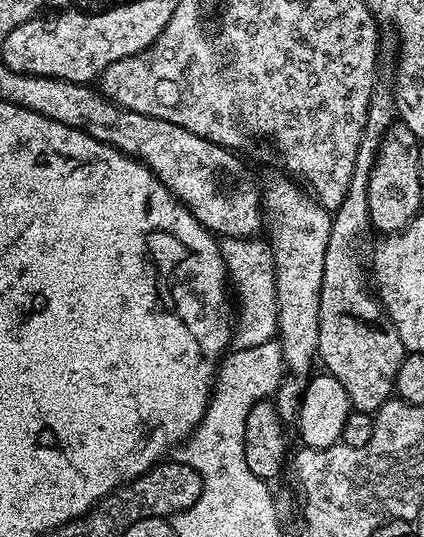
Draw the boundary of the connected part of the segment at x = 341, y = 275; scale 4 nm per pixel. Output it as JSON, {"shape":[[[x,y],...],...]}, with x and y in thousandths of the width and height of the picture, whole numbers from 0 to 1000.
{"shape":[[[915,160],[889,162],[873,182],[863,235],[854,242],[854,264],[844,264],[844,287],[835,294],[835,317],[825,324],[825,346],[816,369],[783,395],[778,451],[769,458],[769,495],[759,495],[759,547],[750,570],[750,670],[764,676],[762,691],[807,711],[825,741],[833,762],[844,767],[884,771],[913,747],[927,743],[934,721],[934,698],[948,682],[958,650],[929,600],[906,577],[906,568],[875,542],[863,499],[849,493],[849,445],[873,432],[873,376],[868,374],[868,341],[873,317],[887,300],[901,257],[922,231],[936,229],[934,182]]]}

